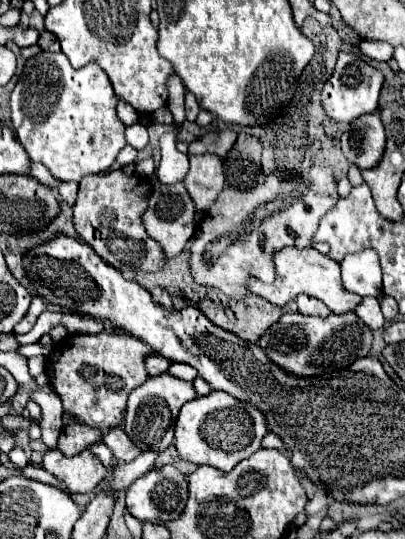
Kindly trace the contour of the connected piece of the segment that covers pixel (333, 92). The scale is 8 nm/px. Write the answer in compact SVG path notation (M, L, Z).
M341 52L335 64L335 70L331 78L325 82L323 92L321 92L321 104L325 114L335 120L335 122L355 122L363 114L371 114L377 110L377 98L379 90L383 86L383 74L369 64L365 64L359 56Z

